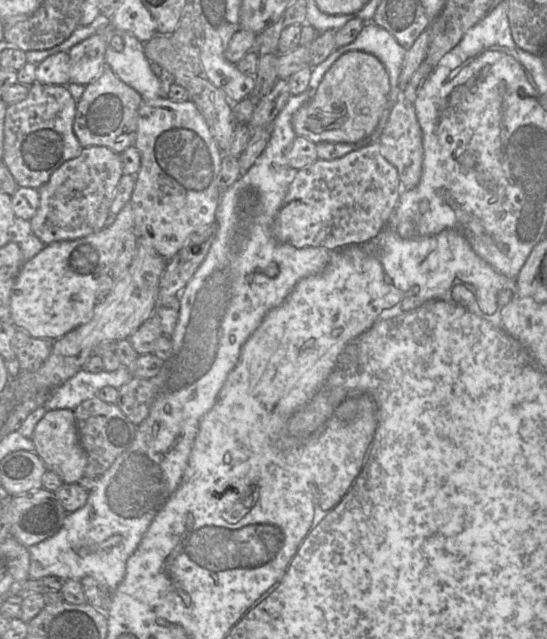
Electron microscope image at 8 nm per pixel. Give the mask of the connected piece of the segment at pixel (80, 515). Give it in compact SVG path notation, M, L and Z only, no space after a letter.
M367 22L352 43L335 49L326 60L312 68L307 89L299 95L291 95L272 122L270 140L262 154L247 172L222 192L216 211L215 238L203 262L176 296L180 301L180 312L177 325L170 337L172 351L169 358L164 361L159 374L155 376L155 395L150 413L137 426L135 439L129 448L99 477L96 487L89 491L86 504L81 509L68 513L62 528L54 536L27 548L30 555L30 579L56 576L63 580L80 580L85 576L92 576L104 583L112 592L119 586L125 577L128 559L139 546L157 513L179 487L199 430L200 420L215 404L229 374L238 362L242 347L264 317L285 301L296 284L305 277L323 272L331 261L334 251L338 251L324 247L298 249L290 244L280 243L271 235L271 227L282 206L293 174L298 171L292 169L286 159L287 149L296 137L292 127L293 114L314 97L325 73L349 51L362 51L375 56L384 65L389 76L388 102L374 132L367 138L368 144L379 141L391 110L403 96L399 76L406 50L384 28Z

